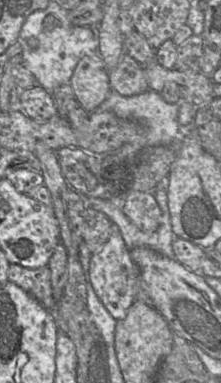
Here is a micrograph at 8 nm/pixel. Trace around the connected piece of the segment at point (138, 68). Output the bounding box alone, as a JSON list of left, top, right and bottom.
[108,52,149,96]

